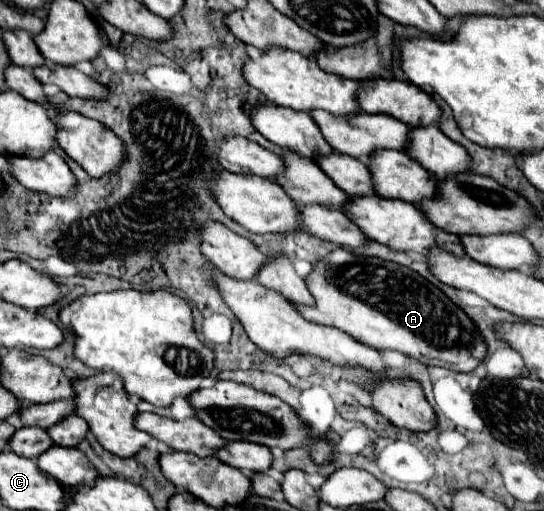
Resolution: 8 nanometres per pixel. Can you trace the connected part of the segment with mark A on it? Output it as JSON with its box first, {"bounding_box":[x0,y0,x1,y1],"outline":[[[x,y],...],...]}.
{"bounding_box":[297,247,487,373],"outline":[[[339,247],[317,263],[317,267],[307,277],[307,289],[317,301],[315,307],[297,307],[307,321],[315,321],[317,325],[327,325],[345,331],[353,339],[373,349],[399,351],[403,355],[415,357],[425,365],[443,365],[459,373],[475,371],[477,365],[487,357],[487,343],[475,321],[461,307],[457,307],[437,285],[429,283],[425,277],[403,265],[383,261],[377,257],[365,257]]]}

